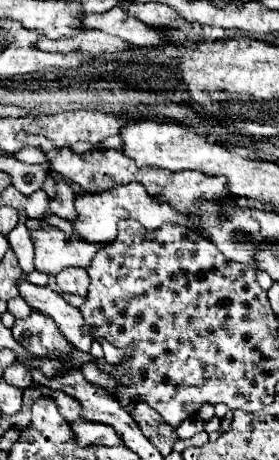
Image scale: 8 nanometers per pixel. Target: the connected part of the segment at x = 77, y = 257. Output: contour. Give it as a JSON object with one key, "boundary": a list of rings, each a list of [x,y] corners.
{"boundary":[[[58,228],[32,230],[30,240],[34,244],[34,268],[48,276],[56,276],[68,266],[88,268],[94,254],[102,248],[102,244],[88,244]]]}

